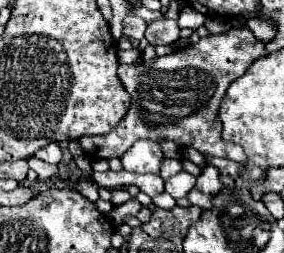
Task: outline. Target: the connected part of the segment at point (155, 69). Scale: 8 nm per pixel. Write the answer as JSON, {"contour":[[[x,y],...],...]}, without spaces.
{"contour":[[[231,29],[229,33],[209,35],[199,39],[195,45],[179,49],[165,57],[155,57],[153,61],[139,65],[121,65],[119,79],[131,95],[131,107],[119,125],[107,135],[99,137],[81,137],[79,145],[85,153],[91,153],[99,159],[121,157],[135,141],[139,139],[173,139],[181,147],[195,147],[199,153],[213,157],[225,157],[243,165],[243,149],[221,139],[221,125],[217,119],[219,103],[227,87],[241,77],[255,59],[265,57],[265,43],[247,29]]]}

